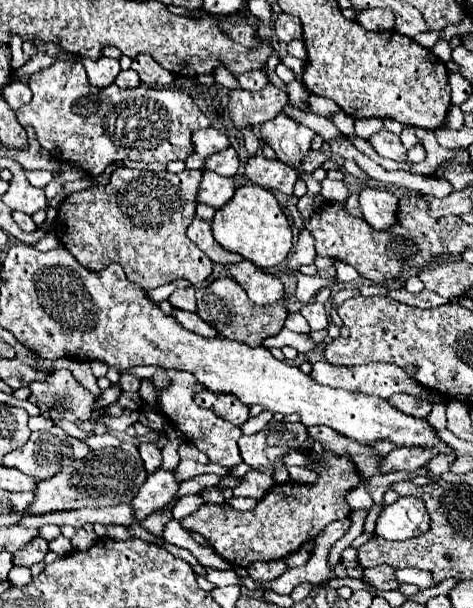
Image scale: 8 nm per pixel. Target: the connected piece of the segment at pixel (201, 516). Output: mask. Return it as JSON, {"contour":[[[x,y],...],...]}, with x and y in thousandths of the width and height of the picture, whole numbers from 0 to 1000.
{"contour":[[[683,743],[683,760],[696,766],[691,776],[674,780],[666,796],[586,796],[531,842],[505,842],[488,829],[429,829],[412,845],[391,849],[383,865],[395,875],[421,875],[450,905],[480,924],[505,934],[522,934],[535,924],[594,921],[628,908],[645,891],[666,888],[691,862],[729,855],[742,845],[729,813],[759,799],[763,786],[751,766],[729,750],[704,750]]]}

